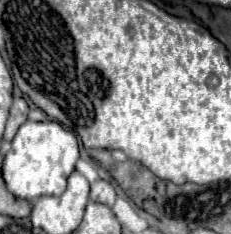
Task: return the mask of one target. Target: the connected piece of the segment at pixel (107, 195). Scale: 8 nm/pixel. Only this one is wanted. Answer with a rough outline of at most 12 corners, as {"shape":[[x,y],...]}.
{"shape":[[95,180],[91,200],[113,206],[117,194],[111,182]]}

